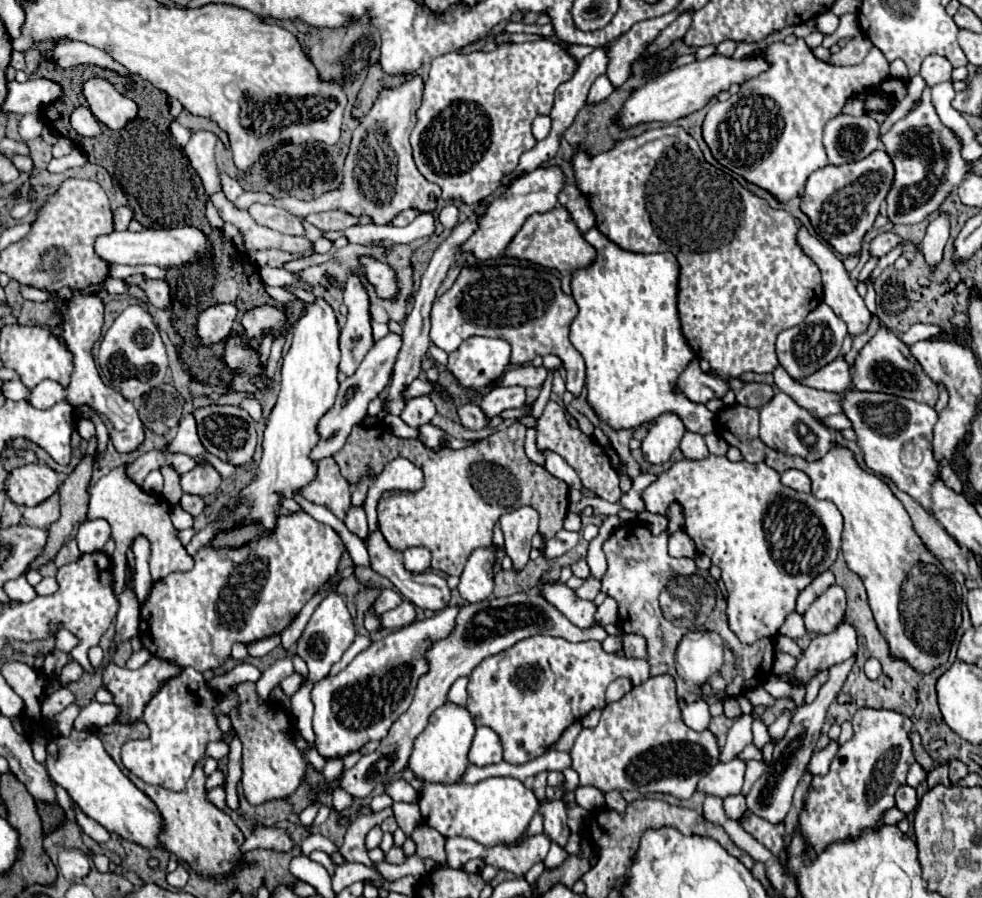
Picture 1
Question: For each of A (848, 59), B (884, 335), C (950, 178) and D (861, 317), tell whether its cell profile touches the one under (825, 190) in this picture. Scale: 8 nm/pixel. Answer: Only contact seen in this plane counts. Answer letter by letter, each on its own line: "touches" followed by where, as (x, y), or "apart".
A: apart
B: apart
C: touches (894, 170)
D: touches (826, 242)

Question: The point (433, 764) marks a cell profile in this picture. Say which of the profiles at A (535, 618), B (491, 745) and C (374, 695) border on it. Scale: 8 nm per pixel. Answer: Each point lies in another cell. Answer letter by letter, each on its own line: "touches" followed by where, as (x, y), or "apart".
A: touches (423, 730)
B: touches (470, 746)
C: apart

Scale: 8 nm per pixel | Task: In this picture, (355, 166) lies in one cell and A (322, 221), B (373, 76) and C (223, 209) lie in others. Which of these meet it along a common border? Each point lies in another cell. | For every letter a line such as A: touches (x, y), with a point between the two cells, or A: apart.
A: touches (340, 210)
B: touches (379, 94)
C: touches (239, 207)

